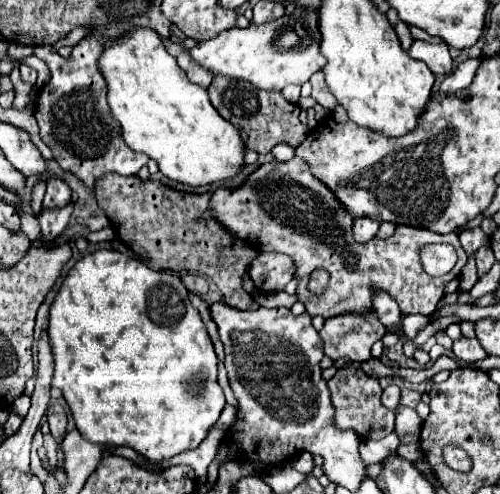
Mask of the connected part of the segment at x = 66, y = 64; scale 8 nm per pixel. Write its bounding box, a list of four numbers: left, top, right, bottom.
[34,39,148,193]

